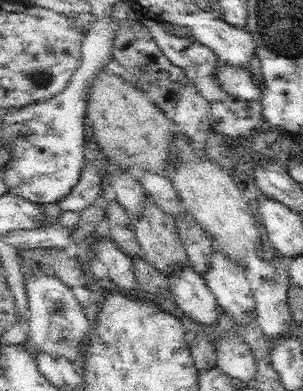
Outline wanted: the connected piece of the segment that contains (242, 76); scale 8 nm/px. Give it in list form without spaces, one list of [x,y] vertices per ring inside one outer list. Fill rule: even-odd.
[[[222,63],[217,67],[217,78],[224,85],[226,92],[236,98],[244,98],[244,100],[263,100],[266,84],[263,81],[262,85],[256,85],[252,77],[254,76],[250,65],[245,68],[237,68]]]

